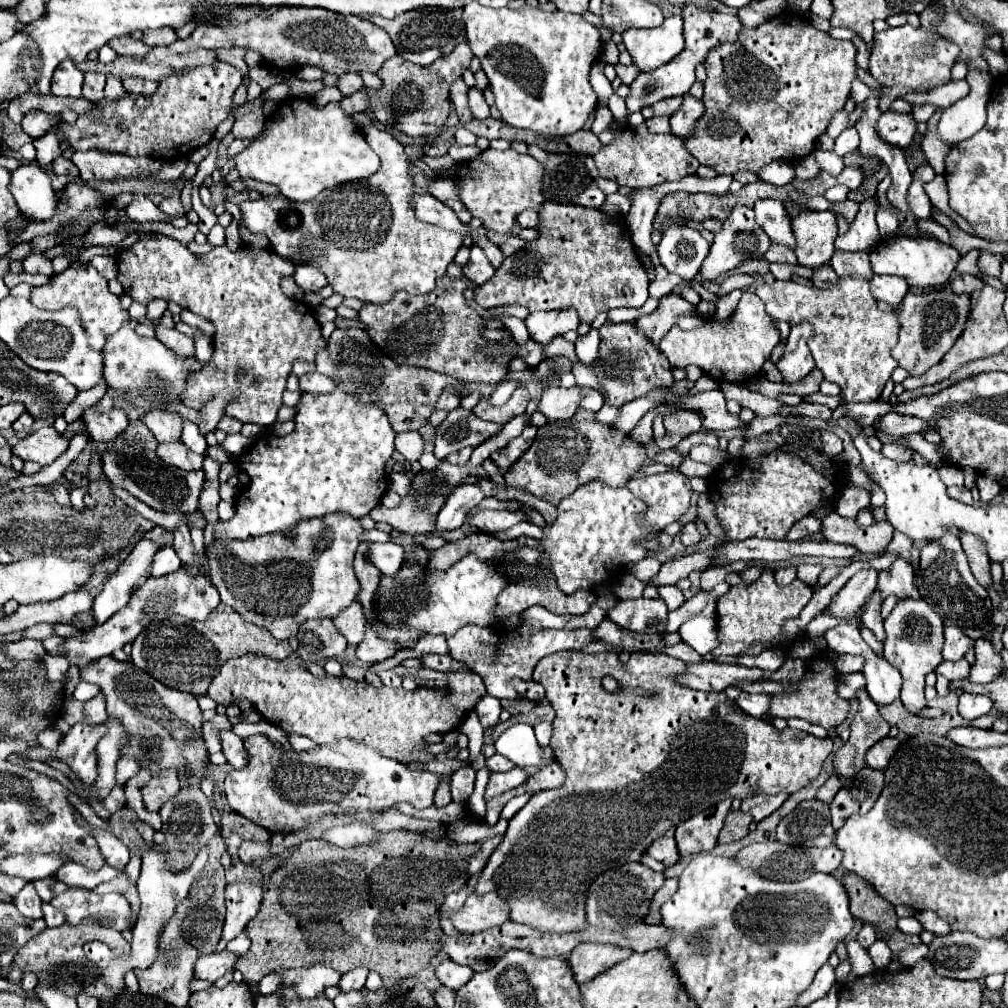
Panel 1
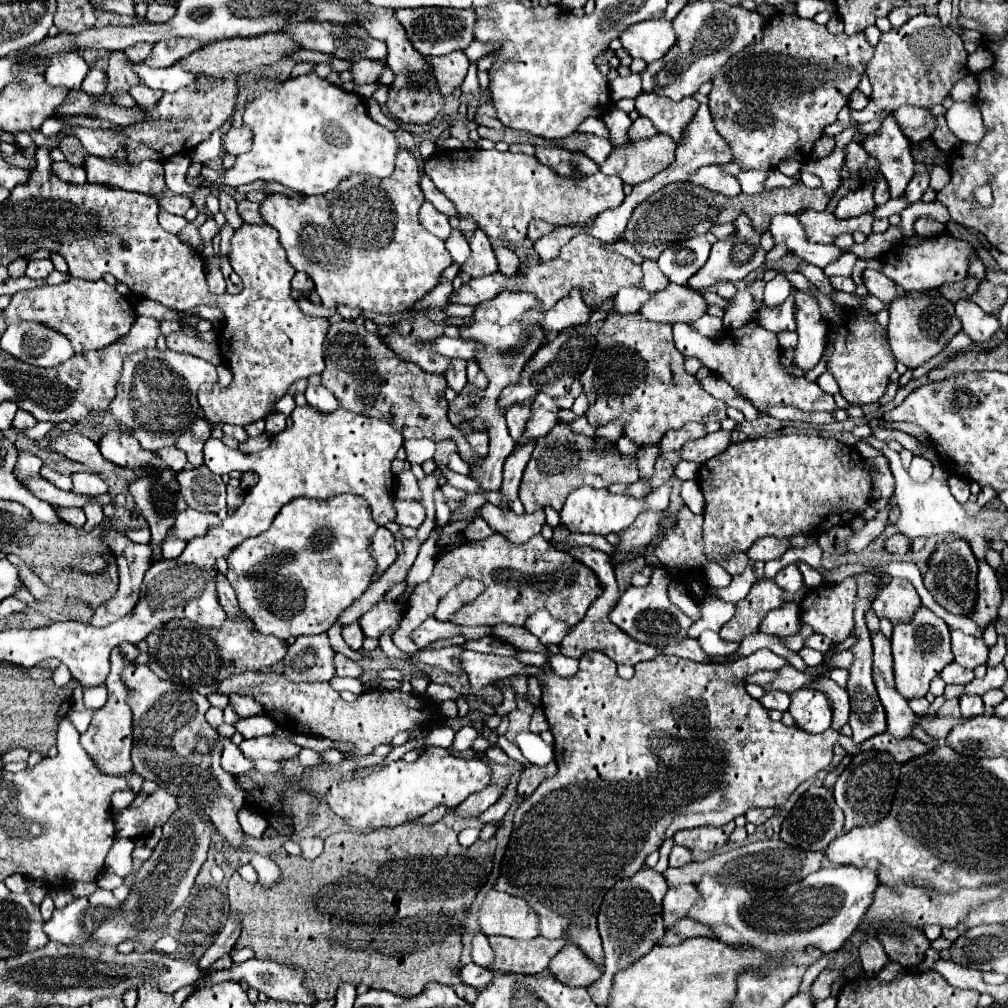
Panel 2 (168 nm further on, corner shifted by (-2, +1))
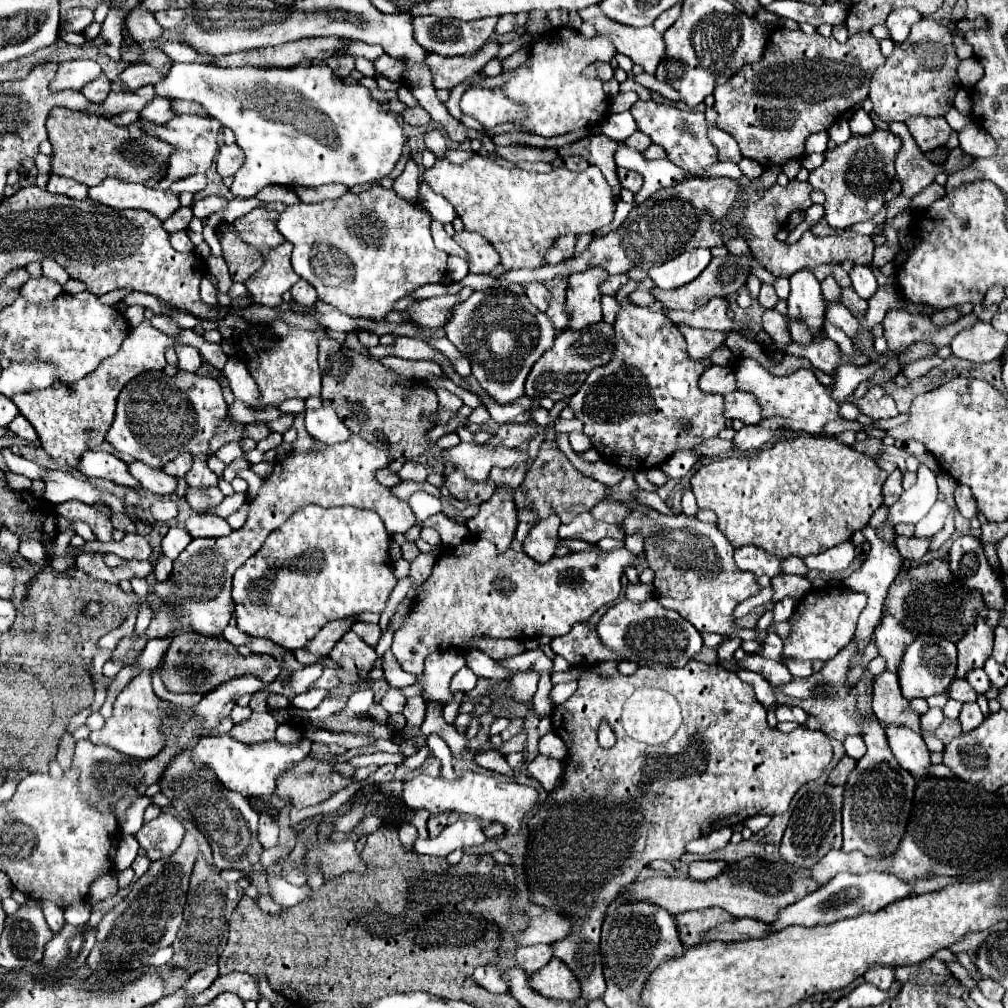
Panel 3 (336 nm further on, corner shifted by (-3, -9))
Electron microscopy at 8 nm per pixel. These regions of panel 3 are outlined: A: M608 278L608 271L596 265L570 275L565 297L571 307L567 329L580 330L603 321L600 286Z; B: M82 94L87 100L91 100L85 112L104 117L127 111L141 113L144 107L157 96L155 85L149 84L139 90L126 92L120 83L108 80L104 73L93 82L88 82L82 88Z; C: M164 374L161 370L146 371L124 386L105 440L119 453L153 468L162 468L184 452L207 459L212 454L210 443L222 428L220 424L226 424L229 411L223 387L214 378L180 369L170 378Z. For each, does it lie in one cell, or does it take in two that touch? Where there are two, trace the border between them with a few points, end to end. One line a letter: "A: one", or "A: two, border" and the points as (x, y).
A: one
B: two, border (111, 81), (105, 99), (101, 102), (91, 103)
C: one

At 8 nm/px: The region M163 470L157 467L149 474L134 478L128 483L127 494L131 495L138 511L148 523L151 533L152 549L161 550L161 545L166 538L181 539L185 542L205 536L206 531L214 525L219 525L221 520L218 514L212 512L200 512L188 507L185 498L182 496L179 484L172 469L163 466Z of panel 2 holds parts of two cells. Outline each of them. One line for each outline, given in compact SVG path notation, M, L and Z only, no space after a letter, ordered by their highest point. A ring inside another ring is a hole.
M163 466L162 469L157 467L156 470L151 470L145 476L132 479L127 487L127 494L133 497L138 511L141 511L146 523L148 523L151 533L150 546L156 550L161 550L161 545L167 538L169 529L175 525L178 514L188 508L187 502L180 492L175 474L171 472L172 469L166 466Z
M188 507L178 514L175 525L169 529L167 538L181 539L185 542L205 536L206 531L214 525L219 525L221 520L218 514L200 512Z

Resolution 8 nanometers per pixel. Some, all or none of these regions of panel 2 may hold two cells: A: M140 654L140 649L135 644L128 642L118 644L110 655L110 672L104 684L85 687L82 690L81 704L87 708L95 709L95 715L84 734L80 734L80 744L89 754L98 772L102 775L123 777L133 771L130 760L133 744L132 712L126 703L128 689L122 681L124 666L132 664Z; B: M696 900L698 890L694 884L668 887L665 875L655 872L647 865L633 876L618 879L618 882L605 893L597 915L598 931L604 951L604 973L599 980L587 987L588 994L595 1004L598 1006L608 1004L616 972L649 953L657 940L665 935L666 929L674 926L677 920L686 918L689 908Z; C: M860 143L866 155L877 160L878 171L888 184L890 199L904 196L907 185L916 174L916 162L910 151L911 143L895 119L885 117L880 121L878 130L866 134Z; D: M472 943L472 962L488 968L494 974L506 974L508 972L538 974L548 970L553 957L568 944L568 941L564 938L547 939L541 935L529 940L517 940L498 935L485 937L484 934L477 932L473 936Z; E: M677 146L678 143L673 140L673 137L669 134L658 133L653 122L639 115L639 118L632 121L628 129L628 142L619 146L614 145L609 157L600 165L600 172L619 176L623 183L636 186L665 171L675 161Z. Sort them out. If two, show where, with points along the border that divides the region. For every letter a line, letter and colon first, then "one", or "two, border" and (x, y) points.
A: two, border (104, 683), (107, 690), (107, 698), (104, 704), (95, 711)
B: two, border (668, 887), (661, 901), (662, 924), (666, 928)
C: one
D: two, border (488, 937), (487, 941), (493, 952), (493, 961), (488, 969)
E: two, border (658, 133), (643, 139), (628, 139)

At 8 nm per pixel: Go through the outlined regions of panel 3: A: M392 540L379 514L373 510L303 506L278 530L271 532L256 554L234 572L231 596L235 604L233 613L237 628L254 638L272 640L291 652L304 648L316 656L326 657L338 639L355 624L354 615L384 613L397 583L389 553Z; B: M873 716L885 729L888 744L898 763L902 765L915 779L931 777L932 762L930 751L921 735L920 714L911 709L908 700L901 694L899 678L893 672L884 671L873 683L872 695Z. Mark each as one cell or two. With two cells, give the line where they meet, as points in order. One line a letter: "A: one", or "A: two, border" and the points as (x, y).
A: two, border (352, 618), (348, 616), (330, 621), (310, 639), (304, 648)
B: two, border (885, 729), (889, 725), (903, 725), (920, 733)

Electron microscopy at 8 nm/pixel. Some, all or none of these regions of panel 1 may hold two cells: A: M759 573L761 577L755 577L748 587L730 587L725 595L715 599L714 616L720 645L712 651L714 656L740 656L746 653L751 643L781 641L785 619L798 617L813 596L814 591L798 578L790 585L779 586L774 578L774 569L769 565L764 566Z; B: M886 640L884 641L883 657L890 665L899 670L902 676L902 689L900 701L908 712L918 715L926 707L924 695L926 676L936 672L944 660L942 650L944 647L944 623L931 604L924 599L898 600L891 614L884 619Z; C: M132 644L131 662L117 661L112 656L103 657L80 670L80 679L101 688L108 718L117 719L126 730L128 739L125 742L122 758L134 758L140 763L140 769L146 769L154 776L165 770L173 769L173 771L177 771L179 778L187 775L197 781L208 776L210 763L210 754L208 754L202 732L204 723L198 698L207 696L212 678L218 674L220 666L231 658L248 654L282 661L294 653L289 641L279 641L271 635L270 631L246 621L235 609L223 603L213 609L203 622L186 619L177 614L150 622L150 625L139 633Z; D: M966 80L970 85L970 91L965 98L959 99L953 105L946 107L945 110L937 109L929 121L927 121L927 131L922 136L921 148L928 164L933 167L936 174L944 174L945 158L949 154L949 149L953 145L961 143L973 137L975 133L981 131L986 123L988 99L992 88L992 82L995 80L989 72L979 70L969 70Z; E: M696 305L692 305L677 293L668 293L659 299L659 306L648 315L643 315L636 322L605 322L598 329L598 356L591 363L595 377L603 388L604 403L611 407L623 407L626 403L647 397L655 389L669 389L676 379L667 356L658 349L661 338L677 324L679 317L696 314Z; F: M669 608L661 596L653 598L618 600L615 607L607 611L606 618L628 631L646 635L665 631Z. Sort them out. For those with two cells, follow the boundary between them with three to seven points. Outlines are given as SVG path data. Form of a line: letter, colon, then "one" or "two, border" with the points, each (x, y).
A: one
B: one
C: two, border (130, 662), (136, 667), (145, 670), (160, 682), (172, 688), (190, 692), (198, 697)
D: two, border (943, 110), (938, 120), (937, 130), (938, 134), (951, 146)
E: two, border (636, 322), (636, 326), (657, 346)
F: one

